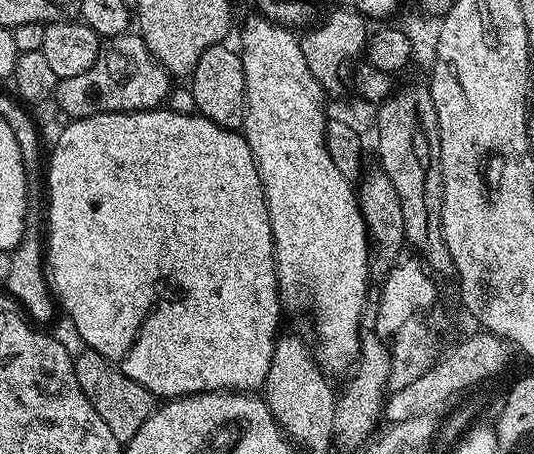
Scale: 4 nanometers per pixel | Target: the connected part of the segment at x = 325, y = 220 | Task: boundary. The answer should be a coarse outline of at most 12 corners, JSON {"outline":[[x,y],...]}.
{"outline":[[242,26],[283,307],[358,360],[372,243],[295,31]]}

